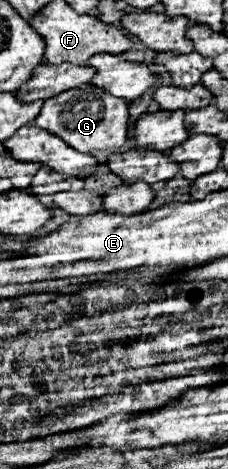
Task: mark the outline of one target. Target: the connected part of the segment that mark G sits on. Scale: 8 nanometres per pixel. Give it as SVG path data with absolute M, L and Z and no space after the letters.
M82 85L44 101L44 107L34 123L58 135L70 147L82 153L116 149L128 141L128 103L124 99L114 99L112 95L106 95L96 85Z

